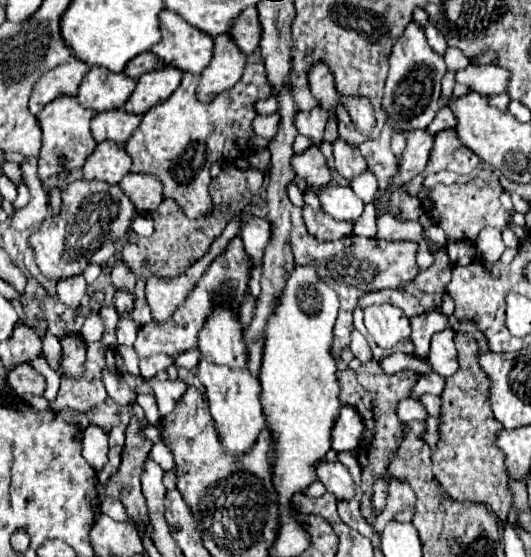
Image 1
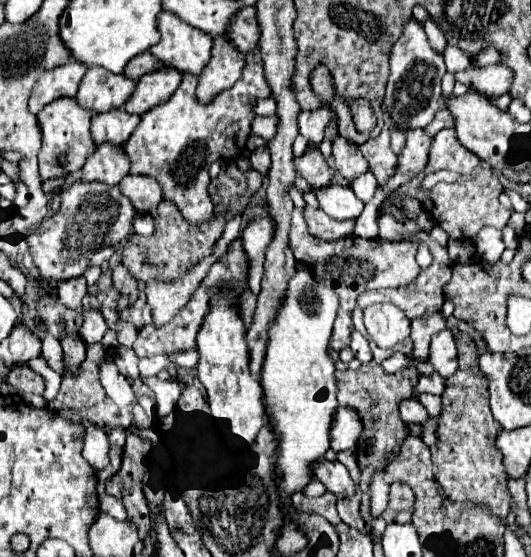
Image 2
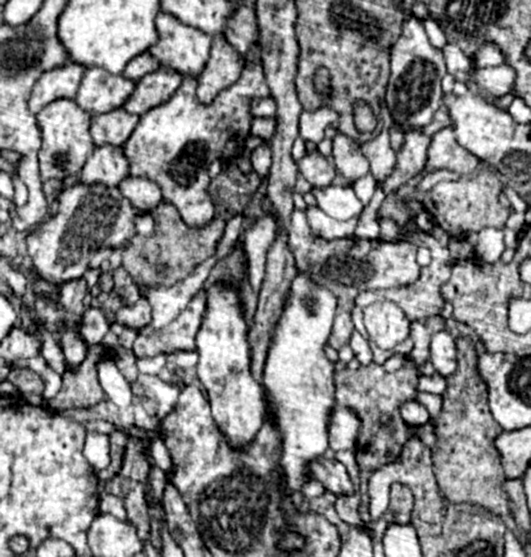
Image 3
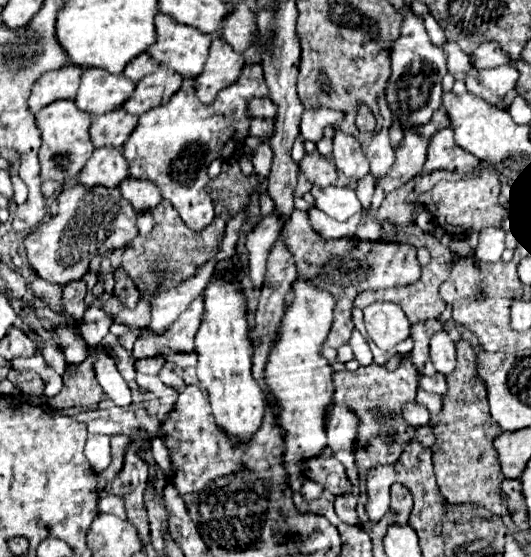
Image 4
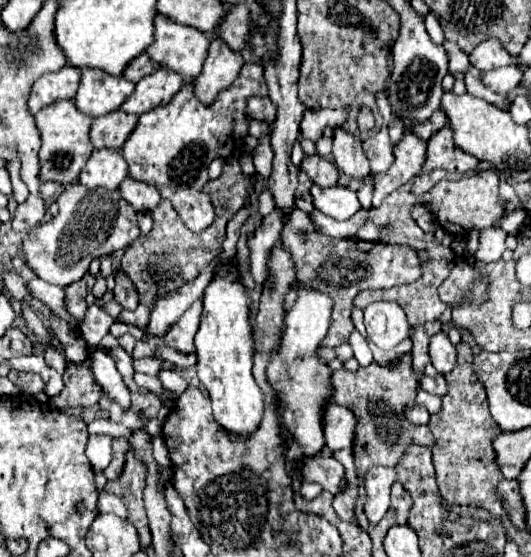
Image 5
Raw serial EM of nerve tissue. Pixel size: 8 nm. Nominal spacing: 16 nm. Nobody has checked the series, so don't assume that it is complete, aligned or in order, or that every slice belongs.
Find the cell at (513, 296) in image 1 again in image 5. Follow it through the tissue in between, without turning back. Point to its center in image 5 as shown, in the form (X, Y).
(522, 313)

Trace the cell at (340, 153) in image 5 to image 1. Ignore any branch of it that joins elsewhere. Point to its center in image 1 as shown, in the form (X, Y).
(348, 162)

